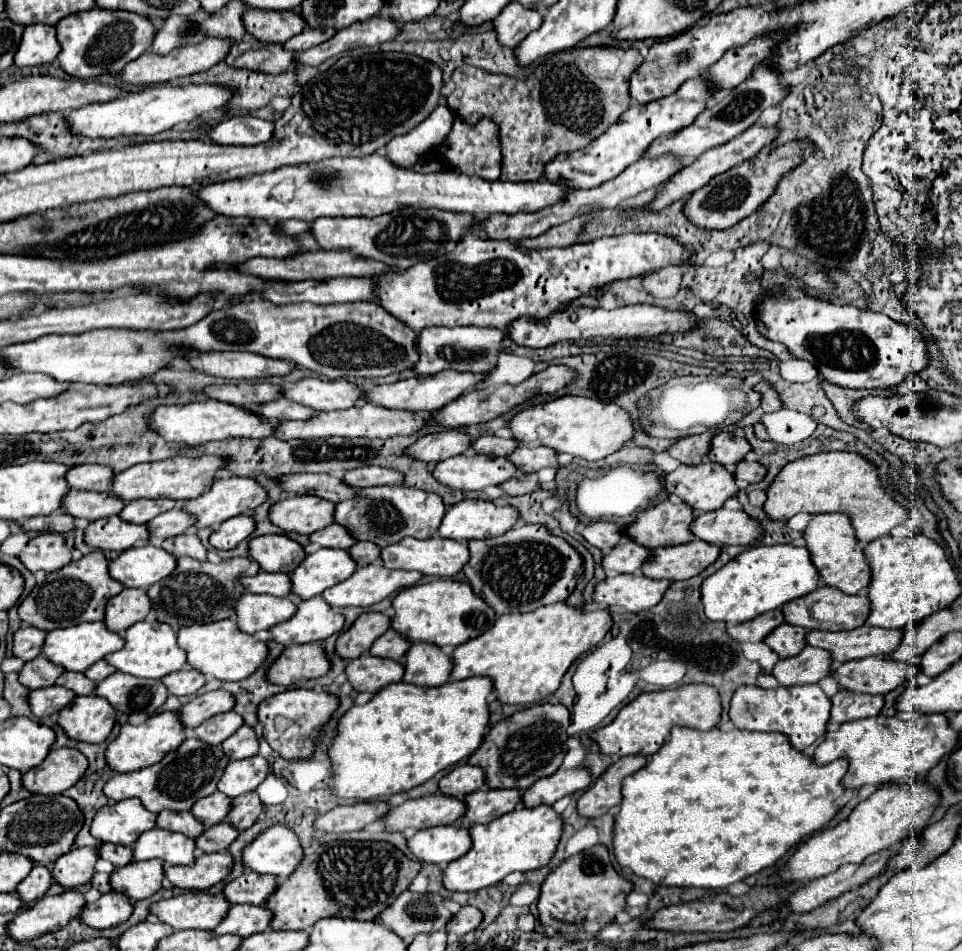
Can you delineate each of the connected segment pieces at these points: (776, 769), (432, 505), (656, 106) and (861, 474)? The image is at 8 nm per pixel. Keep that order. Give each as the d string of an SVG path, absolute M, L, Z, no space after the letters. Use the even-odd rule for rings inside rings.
M673 727L671 729L671 739L655 753L651 755L651 763L647 763L643 769L637 773L629 775L623 781L623 801L621 809L615 817L615 857L621 867L629 867L635 875L645 877L657 885L669 885L669 887L701 887L701 889L723 889L729 887L735 881L745 881L747 877L773 867L781 857L787 855L787 851L801 843L805 837L813 835L815 831L823 829L839 811L841 807L837 805L837 799L843 795L843 775L847 773L847 759L837 759L835 763L827 765L815 765L811 757L803 755L801 751L793 749L789 745L787 735L783 733L755 733L755 731L721 731L721 729L711 729L711 731L695 731L691 727Z
M405 485L369 487L357 491L353 499L341 501L335 507L335 523L345 525L359 541L373 541L379 547L399 543L403 537L415 537L415 539L433 537L443 521L443 515L445 515L445 505L437 493L427 493Z
M697 77L697 79L683 83L683 87L679 87L679 91L675 91L673 95L669 95L665 99L659 99L659 101L653 101L647 105L631 103L631 107L619 117L619 121L615 125L611 125L599 139L595 139L593 143L589 143L587 147L583 147L575 153L555 155L553 163L547 163L547 167L545 167L545 179L551 183L561 183L563 187L567 187L571 191L597 187L597 185L617 177L627 165L641 159L641 155L645 153L649 143L655 141L657 137L675 133L675 131L691 125L695 121L695 117L705 109L707 99L711 99L711 97L713 97L713 93L707 89L707 81L703 77Z
M849 451L817 453L787 463L781 469L781 473L775 477L773 485L769 487L763 509L771 519L777 521L787 521L801 511L813 515L833 513L833 511L845 513L851 517L851 523L855 527L861 545L881 535L887 535L893 527L903 525L913 513L911 509L897 503L891 493L885 491L875 463L871 463L859 453L849 453Z

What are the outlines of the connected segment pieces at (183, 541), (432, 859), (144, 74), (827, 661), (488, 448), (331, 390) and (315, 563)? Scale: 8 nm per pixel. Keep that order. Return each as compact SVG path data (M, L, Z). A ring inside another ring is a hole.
M195 533L169 537L169 539L163 541L161 547L163 547L167 553L175 555L175 557L189 555L189 557L193 557L193 559L197 559L197 561L207 559L207 549L205 549L205 545L201 543L201 539L199 539Z
M443 825L417 831L407 841L415 859L437 865L447 865L463 857L471 849L471 835L467 827Z
M203 39L199 47L177 47L171 51L171 55L155 55L153 51L145 51L139 59L127 63L127 67L121 71L121 81L129 85L155 85L163 81L171 81L177 77L185 77L191 73L207 71L215 63L223 61L227 57L227 51L231 49L233 43L223 43L223 39Z
M807 645L799 655L781 659L773 667L773 675L781 685L807 685L819 683L831 675L833 659L829 651Z
M483 435L479 439L475 439L473 449L477 453L485 453L485 455L511 455L511 451L515 451L519 445L517 439L501 439L497 435Z
M301 379L293 389L283 389L283 397L301 405L309 405L317 411L333 411L343 407L355 407L363 403L359 399L363 387L347 379L341 381L321 381L321 379Z
M319 549L305 557L305 561L291 573L293 595L299 599L311 599L325 589L347 579L357 569L355 559L343 549Z

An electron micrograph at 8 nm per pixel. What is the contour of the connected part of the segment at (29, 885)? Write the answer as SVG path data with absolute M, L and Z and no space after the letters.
M35 865L31 869L31 873L23 879L23 883L19 883L17 891L25 903L33 903L33 901L41 899L51 885L53 885L51 871L43 865Z

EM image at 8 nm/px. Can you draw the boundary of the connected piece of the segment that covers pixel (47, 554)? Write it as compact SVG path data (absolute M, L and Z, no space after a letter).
M39 533L27 543L19 559L31 573L35 571L51 573L71 563L71 551L67 549L65 537L61 533Z

